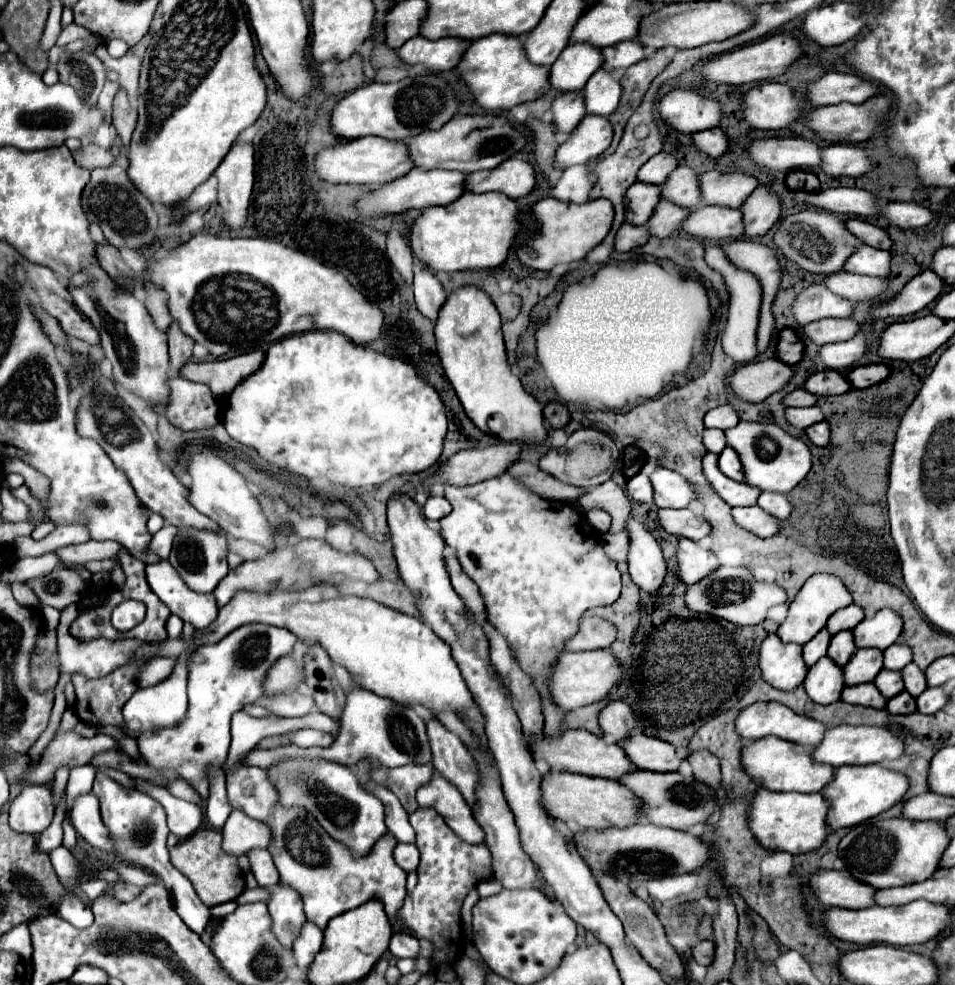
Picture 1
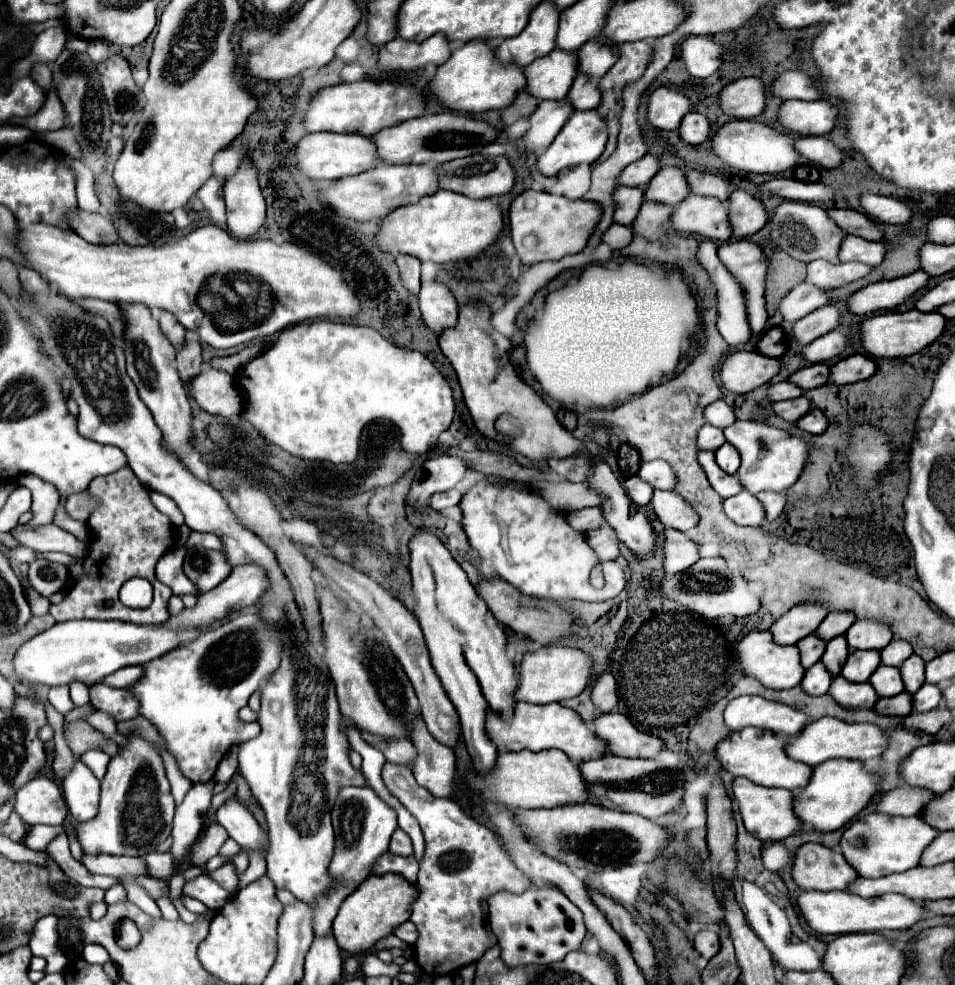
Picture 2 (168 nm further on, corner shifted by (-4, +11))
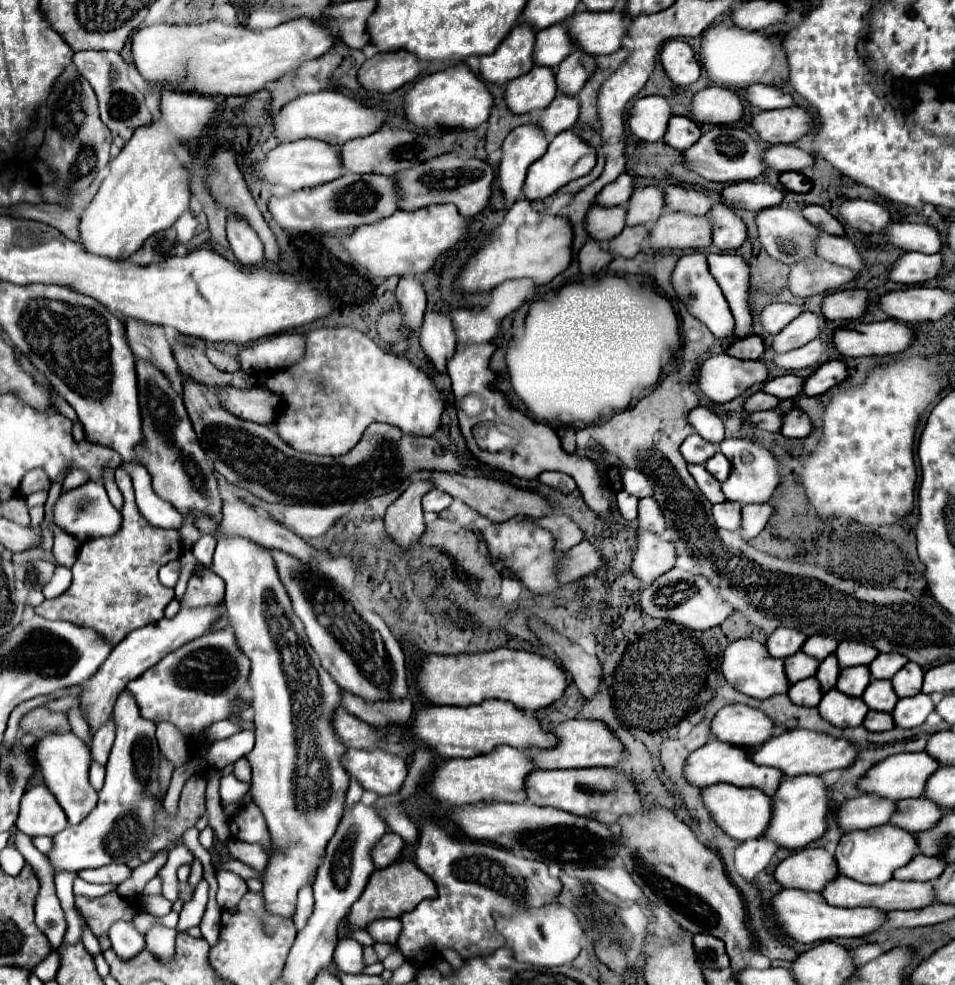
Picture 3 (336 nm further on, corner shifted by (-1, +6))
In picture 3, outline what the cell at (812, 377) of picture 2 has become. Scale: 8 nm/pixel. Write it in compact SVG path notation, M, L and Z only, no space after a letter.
M785 374L785 376L765 382L763 392L777 396L779 400L785 400L785 398L795 398L801 392L801 386L803 386L803 378L799 378L795 374Z

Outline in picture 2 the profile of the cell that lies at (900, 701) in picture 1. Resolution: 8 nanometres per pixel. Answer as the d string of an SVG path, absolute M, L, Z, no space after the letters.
M906 691L894 695L894 697L882 697L878 699L878 703L874 705L874 709L878 713L884 715L908 715L912 711L912 695L908 695Z

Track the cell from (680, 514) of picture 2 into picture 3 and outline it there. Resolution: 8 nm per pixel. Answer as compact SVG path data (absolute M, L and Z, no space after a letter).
M653 498L639 500L639 530L651 530L655 534L665 532L665 518L661 518L661 510Z

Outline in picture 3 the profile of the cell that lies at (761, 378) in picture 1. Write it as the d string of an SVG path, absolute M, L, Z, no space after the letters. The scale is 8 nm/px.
M717 354L703 360L697 386L709 400L723 404L765 380L767 366L761 360L737 360L727 354Z

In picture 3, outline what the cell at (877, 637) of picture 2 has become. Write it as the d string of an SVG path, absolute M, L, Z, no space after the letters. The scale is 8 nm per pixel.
M841 642L835 650L835 656L841 668L869 666L869 662L873 662L877 654L879 652L873 650L873 646L865 646L863 642Z

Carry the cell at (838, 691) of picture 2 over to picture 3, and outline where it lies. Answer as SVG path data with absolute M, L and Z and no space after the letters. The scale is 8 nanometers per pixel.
M835 688L823 694L817 710L821 718L825 718L829 724L837 728L861 726L865 720L865 714L869 712L869 708L861 698L849 698Z

